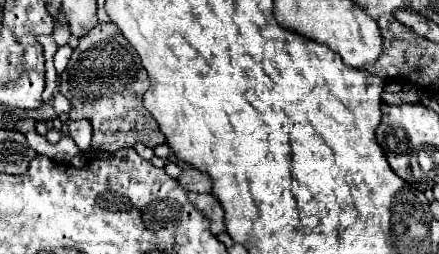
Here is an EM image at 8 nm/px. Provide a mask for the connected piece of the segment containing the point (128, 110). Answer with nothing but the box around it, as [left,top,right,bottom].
[60,23,166,153]

